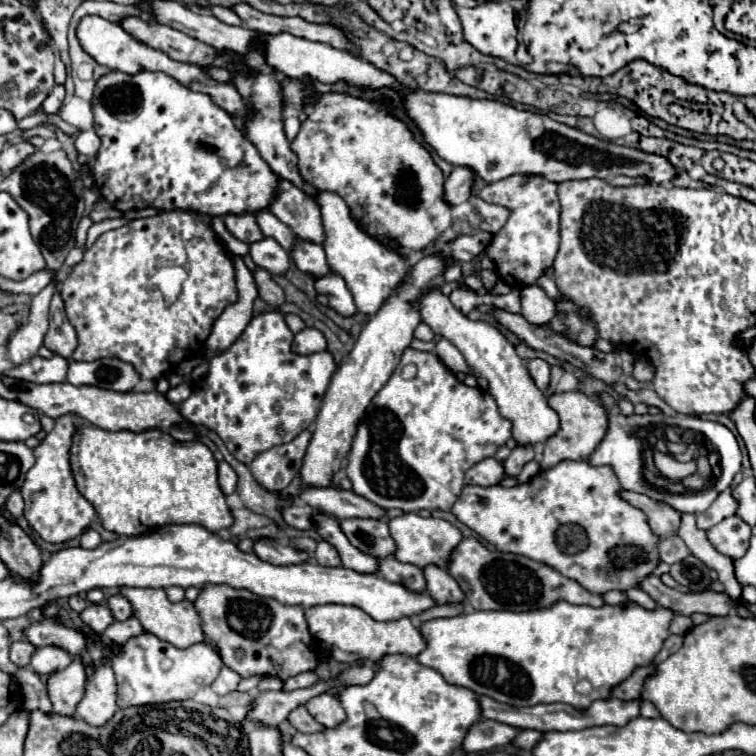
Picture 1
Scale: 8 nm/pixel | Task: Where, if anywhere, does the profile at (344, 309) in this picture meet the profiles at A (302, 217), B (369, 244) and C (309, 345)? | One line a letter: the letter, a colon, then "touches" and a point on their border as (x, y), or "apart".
A: apart
B: touches (348, 289)
C: apart

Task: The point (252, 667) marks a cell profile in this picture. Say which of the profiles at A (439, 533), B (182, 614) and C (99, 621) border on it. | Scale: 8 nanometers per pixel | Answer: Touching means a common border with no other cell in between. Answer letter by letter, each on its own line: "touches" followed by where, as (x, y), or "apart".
A: apart
B: touches (201, 621)
C: apart

